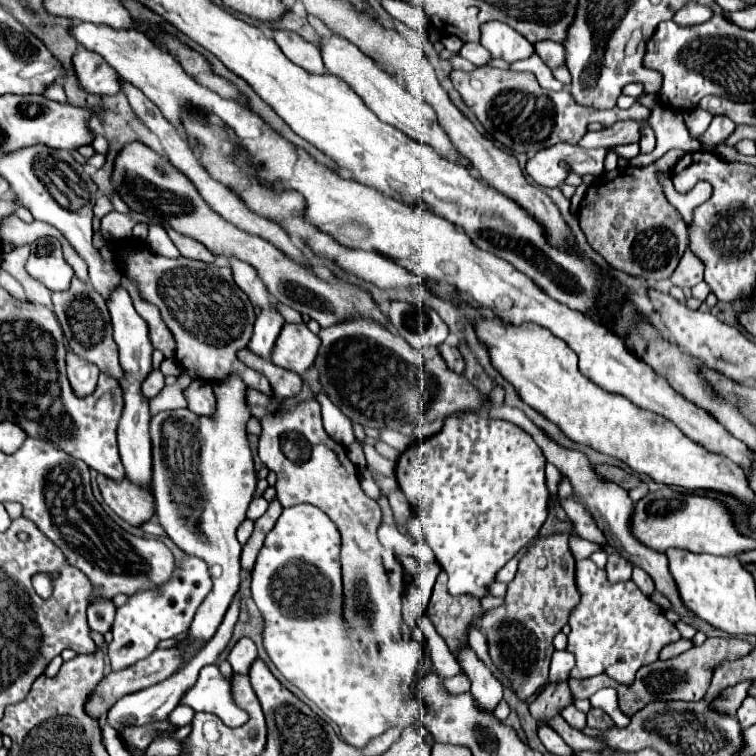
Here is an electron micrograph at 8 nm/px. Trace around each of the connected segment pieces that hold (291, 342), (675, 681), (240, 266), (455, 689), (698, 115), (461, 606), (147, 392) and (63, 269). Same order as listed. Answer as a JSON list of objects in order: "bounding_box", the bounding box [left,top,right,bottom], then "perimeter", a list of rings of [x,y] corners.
[{"bounding_box":[271,323,321,375],"perimeter":[[[285,323],[275,343],[271,361],[283,369],[303,375],[315,361],[321,339],[305,323]]]},{"bounding_box":[613,637,751,715],"perimeter":[[[733,637],[733,639],[705,639],[703,645],[691,647],[689,651],[669,659],[669,661],[655,661],[653,665],[645,665],[637,671],[637,677],[633,685],[613,685],[619,693],[619,707],[625,715],[633,715],[639,711],[645,703],[659,699],[659,701],[671,701],[671,699],[683,699],[683,701],[699,701],[699,695],[705,693],[711,681],[713,667],[721,663],[723,659],[737,659],[751,651],[751,645],[745,639]]]},{"bounding_box":[231,259,271,309],"perimeter":[[[233,259],[231,261],[231,269],[233,269],[233,279],[239,285],[239,289],[249,297],[249,301],[253,305],[257,305],[259,309],[269,309],[271,301],[269,301],[269,293],[265,289],[265,285],[261,283],[261,279],[257,277],[255,269],[249,267],[243,261]]]},{"bounding_box":[445,675,469,693],"perimeter":[[[459,675],[459,677],[445,679],[445,687],[447,687],[447,691],[451,691],[451,693],[465,693],[465,691],[469,691],[469,677]]]},{"bounding_box":[683,107,713,139],"perimeter":[[[697,107],[697,109],[691,109],[689,113],[685,111],[683,117],[685,117],[685,125],[687,125],[687,129],[689,129],[689,135],[691,135],[693,139],[699,139],[699,137],[705,133],[705,129],[709,127],[711,119],[713,119],[711,113],[707,113],[707,111],[699,109],[699,107]]]},{"bounding_box":[425,571,483,649],"perimeter":[[[441,571],[435,581],[425,615],[431,619],[437,633],[447,641],[449,649],[457,649],[467,641],[467,625],[475,615],[483,615],[483,609],[479,607],[479,601],[475,597],[453,597],[451,593],[447,593],[447,577],[445,571]]]},{"bounding_box":[141,369,165,399],"perimeter":[[[153,369],[153,371],[149,373],[149,377],[145,377],[145,381],[141,383],[141,387],[143,387],[143,395],[145,395],[145,397],[149,397],[149,399],[155,397],[155,395],[165,387],[161,371]]]},{"bounding_box":[25,237,75,291],"perimeter":[[[41,237],[33,241],[25,269],[51,291],[69,289],[75,277],[73,267],[63,257],[63,247],[57,237]]]}]

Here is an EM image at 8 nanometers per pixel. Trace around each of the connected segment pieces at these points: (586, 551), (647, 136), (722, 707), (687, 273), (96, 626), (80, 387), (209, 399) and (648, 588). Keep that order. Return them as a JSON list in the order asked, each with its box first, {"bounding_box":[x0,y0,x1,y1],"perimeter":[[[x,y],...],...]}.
[{"bounding_box":[569,539,601,559],"perimeter":[[[569,539],[569,549],[571,549],[571,553],[573,553],[573,557],[575,559],[585,559],[585,557],[589,557],[591,553],[595,553],[597,549],[601,549],[599,545],[593,545],[591,541],[585,541],[585,539]]]},{"bounding_box":[641,127,655,153],"perimeter":[[[643,127],[643,135],[641,135],[641,153],[651,153],[655,149],[655,135],[650,127]]]},{"bounding_box":[709,681,751,715],"perimeter":[[[743,681],[735,687],[729,687],[727,691],[723,691],[721,699],[715,699],[711,701],[709,705],[715,709],[715,711],[721,711],[721,713],[727,713],[727,715],[735,715],[735,711],[739,709],[741,701],[747,697],[747,689],[751,687],[751,681]]]},{"bounding_box":[671,251,703,287],"perimeter":[[[685,251],[677,269],[671,275],[671,283],[677,287],[695,287],[703,281],[703,263],[691,251]]]},{"bounding_box":[87,597,115,635],"perimeter":[[[97,597],[89,607],[87,607],[87,621],[89,621],[89,627],[101,635],[105,635],[111,625],[113,625],[113,619],[115,619],[115,603],[113,599],[105,599],[105,597]]]},{"bounding_box":[67,351,99,397],"perimeter":[[[69,351],[67,353],[67,375],[69,375],[73,393],[77,393],[77,397],[87,397],[97,387],[99,369],[93,363],[83,361],[81,357]]]},{"bounding_box":[185,379,215,415],"perimeter":[[[203,379],[193,381],[185,389],[185,399],[189,403],[189,409],[197,415],[211,415],[215,411],[215,397],[211,391],[211,385]]]},{"bounding_box":[633,567,655,595],"perimeter":[[[633,567],[633,583],[645,593],[645,595],[651,595],[655,591],[655,585],[653,585],[653,579],[643,571],[643,569],[637,569]]]}]

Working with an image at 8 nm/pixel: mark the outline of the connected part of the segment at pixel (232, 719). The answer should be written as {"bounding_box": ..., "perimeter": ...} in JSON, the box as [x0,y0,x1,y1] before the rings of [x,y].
{"bounding_box":[181,663,247,727],"perimeter":[[[215,663],[205,665],[199,671],[197,683],[181,697],[181,705],[191,707],[193,711],[213,713],[229,727],[239,727],[247,721],[247,713],[231,699],[231,681],[219,673]]]}

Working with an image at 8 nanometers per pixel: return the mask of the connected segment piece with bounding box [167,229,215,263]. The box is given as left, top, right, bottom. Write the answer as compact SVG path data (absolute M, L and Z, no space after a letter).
M167 229L167 233L169 233L171 241L175 243L175 247L179 249L179 253L181 253L183 257L187 257L187 259L197 259L197 261L205 261L205 263L213 263L213 261L215 261L215 255L213 255L209 249L205 249L203 243L197 243L195 239L185 237L185 235L181 235L181 233L173 231L173 229Z

